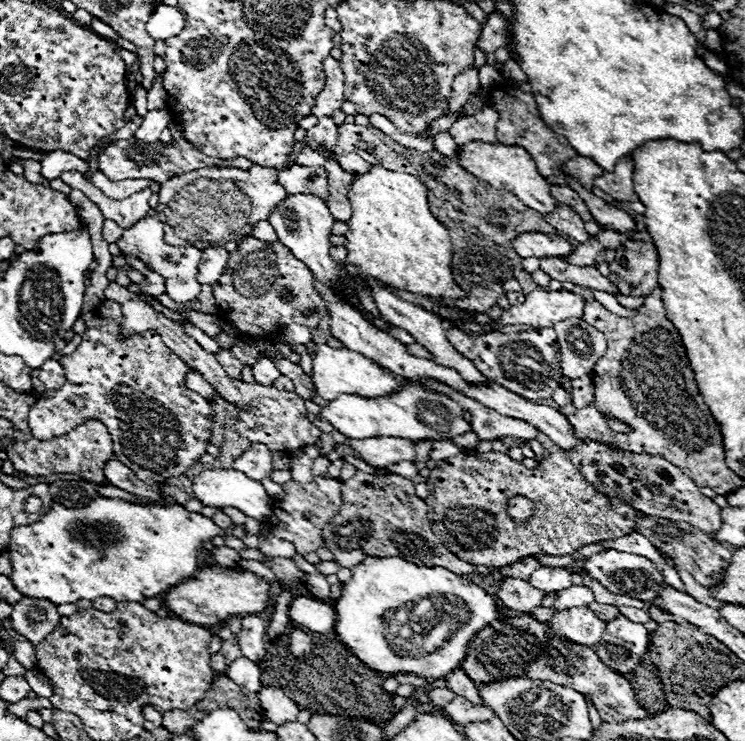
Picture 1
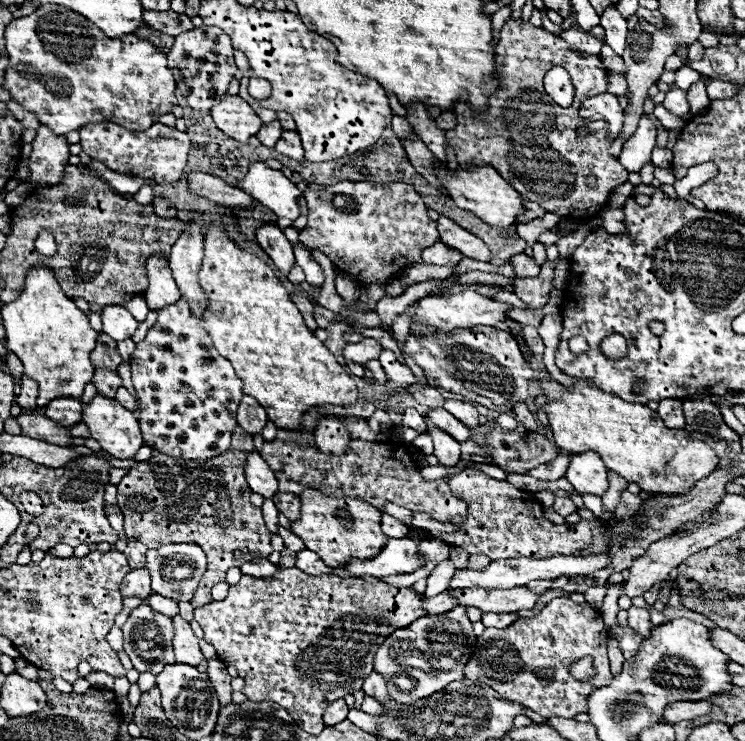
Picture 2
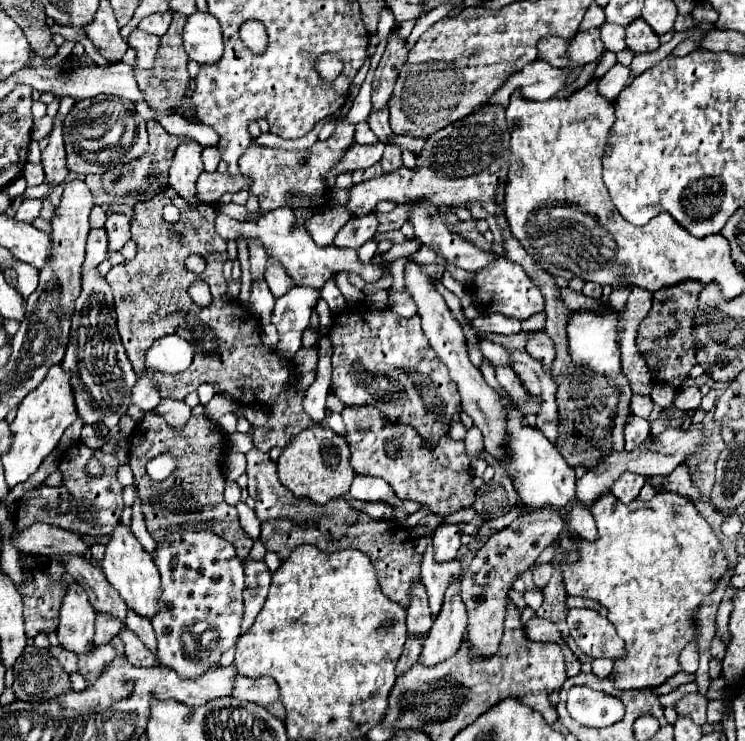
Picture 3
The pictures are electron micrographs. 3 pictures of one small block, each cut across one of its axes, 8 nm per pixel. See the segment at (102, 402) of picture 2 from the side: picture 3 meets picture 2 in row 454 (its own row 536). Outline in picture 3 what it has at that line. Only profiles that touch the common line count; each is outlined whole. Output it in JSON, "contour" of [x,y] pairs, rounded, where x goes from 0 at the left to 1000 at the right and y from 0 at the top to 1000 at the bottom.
{"contour":[[[158,707],[156,715],[148,721],[148,734],[142,737],[137,769],[145,780],[145,785],[158,796],[158,802],[164,804],[164,810],[169,812],[169,818],[177,826],[183,826],[199,837],[204,831],[209,831],[209,815],[215,810],[215,772],[212,772],[209,761],[204,758],[201,748],[193,745],[193,740],[188,737],[188,731],[183,729],[183,723],[177,721],[177,715],[172,710]]]}

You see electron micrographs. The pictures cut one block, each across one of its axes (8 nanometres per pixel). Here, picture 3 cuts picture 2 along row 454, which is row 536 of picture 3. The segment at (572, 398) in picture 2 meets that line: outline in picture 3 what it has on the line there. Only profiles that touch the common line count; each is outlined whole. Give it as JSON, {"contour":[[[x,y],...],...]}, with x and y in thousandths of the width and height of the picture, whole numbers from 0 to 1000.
{"contour":[[[891,664],[891,667],[881,667],[872,677],[862,677],[862,675],[851,675],[848,683],[843,680],[835,680],[832,675],[827,675],[827,669],[821,667],[813,667],[808,672],[803,672],[797,680],[795,680],[795,694],[797,694],[797,702],[800,702],[800,710],[803,710],[803,729],[800,731],[787,731],[787,729],[776,729],[770,726],[770,731],[776,734],[776,745],[779,745],[779,758],[773,761],[757,761],[754,769],[757,769],[757,794],[765,804],[784,804],[784,807],[792,807],[792,810],[800,810],[805,818],[813,818],[816,821],[816,837],[824,842],[830,858],[840,866],[840,888],[826,891],[823,895],[821,918],[827,923],[830,931],[848,931],[848,928],[883,928],[889,926],[891,920],[897,920],[905,910],[910,910],[915,901],[910,896],[910,885],[913,880],[918,877],[918,872],[923,866],[932,866],[934,864],[934,856],[937,856],[937,823],[950,815],[950,804],[953,799],[961,796],[961,788],[966,780],[972,780],[977,775],[977,753],[961,726],[961,721],[956,718],[953,707],[940,696],[940,691],[934,688],[934,683],[929,680],[929,675],[923,675],[921,669],[913,669],[913,667],[899,667],[899,664]]]}

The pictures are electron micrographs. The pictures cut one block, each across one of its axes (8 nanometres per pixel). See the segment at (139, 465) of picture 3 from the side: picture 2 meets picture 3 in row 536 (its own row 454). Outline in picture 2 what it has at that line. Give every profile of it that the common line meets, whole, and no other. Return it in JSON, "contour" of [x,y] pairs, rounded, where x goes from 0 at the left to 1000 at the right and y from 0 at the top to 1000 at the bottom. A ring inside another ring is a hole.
{"contour":[[[319,575],[311,588],[311,605],[298,615],[274,623],[252,623],[231,621],[207,607],[199,623],[185,623],[158,653],[156,675],[166,694],[166,721],[172,729],[180,726],[196,734],[199,742],[242,731],[260,731],[274,740],[279,769],[260,802],[260,821],[285,812],[282,796],[293,785],[301,785],[306,767],[322,767],[322,761],[333,756],[360,753],[365,745],[362,718],[354,710],[349,686],[341,686],[336,677],[338,661],[328,642],[328,629],[338,607],[338,588]],[[183,694],[188,702],[177,702]]]}

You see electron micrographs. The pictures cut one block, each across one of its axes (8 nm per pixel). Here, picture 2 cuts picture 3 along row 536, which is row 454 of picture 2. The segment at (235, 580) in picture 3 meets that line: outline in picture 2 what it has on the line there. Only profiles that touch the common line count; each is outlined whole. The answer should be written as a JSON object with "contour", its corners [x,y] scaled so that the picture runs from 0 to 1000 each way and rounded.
{"contour":[[[258,300],[250,305],[250,313],[236,324],[228,343],[228,362],[234,370],[234,378],[242,391],[242,405],[231,413],[223,413],[212,421],[212,429],[207,440],[199,445],[196,456],[183,464],[183,472],[174,483],[177,494],[177,521],[185,532],[185,570],[193,586],[193,596],[201,605],[209,605],[220,610],[223,615],[239,618],[239,621],[282,621],[295,615],[309,605],[311,583],[317,578],[317,556],[325,532],[322,510],[314,505],[311,491],[301,486],[293,472],[287,470],[287,462],[282,451],[268,440],[271,424],[279,416],[279,397],[266,383],[266,367],[271,356],[271,318],[268,318],[268,300]]]}

